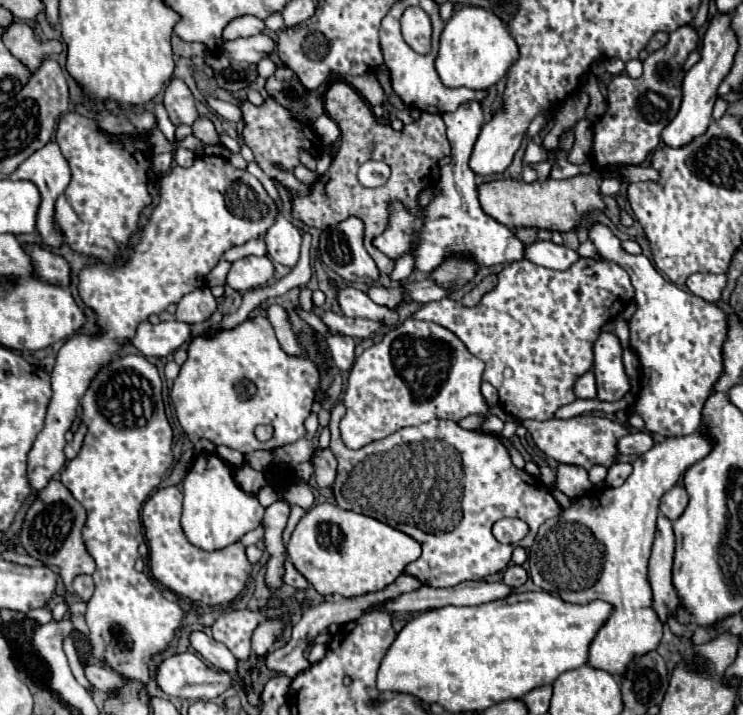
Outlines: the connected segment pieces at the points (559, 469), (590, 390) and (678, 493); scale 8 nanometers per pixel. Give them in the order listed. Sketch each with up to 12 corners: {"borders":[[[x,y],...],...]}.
{"borders":[[[557,465],[553,489],[577,499],[591,489],[587,471]],[[587,371],[575,383],[579,399],[595,399],[595,375]],[[679,485],[661,497],[659,511],[677,521],[687,509],[687,491]]]}

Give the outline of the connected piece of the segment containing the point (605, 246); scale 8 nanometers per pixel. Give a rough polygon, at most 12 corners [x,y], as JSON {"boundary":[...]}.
{"boundary":[[589,237],[635,287],[635,411],[649,433],[691,435],[723,373],[725,313]]}

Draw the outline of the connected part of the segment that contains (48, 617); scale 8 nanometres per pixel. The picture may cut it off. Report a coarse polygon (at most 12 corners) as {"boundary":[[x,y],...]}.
{"boundary":[[46,607],[29,611],[27,617],[40,625],[53,621]]}

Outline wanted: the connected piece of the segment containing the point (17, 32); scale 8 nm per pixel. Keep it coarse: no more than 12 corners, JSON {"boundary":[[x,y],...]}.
{"boundary":[[27,23],[3,29],[5,47],[31,71],[63,43],[39,43]]}

